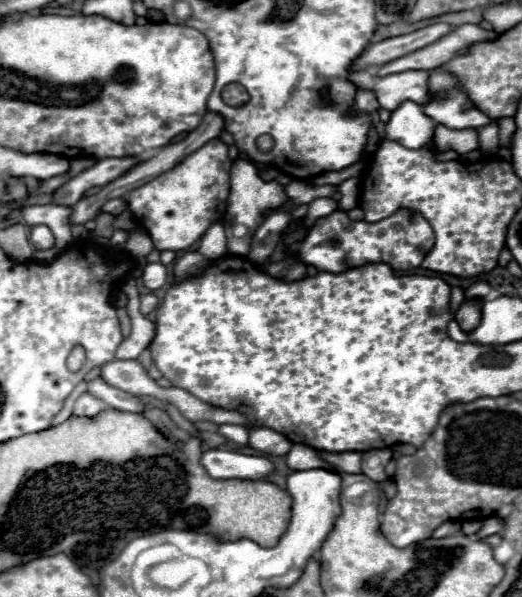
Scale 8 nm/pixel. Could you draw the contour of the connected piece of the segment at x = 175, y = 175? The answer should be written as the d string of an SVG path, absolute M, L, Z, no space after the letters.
M211 139L171 171L129 193L129 209L137 219L141 219L141 227L149 233L155 249L169 249L175 253L187 251L213 223L223 217L231 189L231 165L233 161L227 155L227 145L221 139Z

